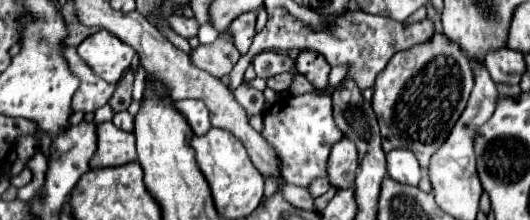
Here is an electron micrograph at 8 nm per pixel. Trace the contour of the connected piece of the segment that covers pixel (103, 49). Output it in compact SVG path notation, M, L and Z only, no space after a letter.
M106 30L88 36L78 46L78 56L92 68L98 78L110 84L116 84L124 76L134 54L134 48Z

